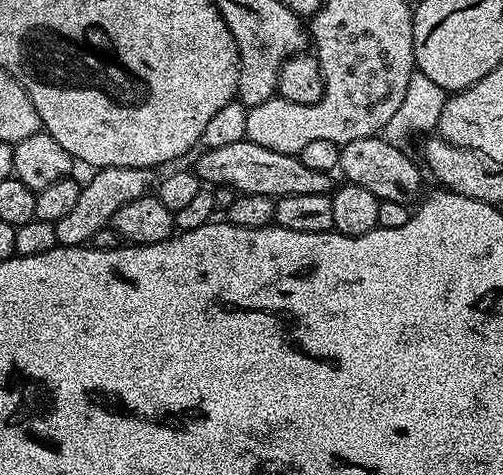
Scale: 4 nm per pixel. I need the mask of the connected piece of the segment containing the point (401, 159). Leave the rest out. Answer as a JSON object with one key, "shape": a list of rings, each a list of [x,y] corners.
{"shape":[[[381,136],[351,140],[341,146],[339,174],[342,174],[345,182],[367,188],[367,192],[371,192],[382,202],[398,202],[409,206],[422,197],[422,167],[417,167],[401,150],[403,149],[400,145],[388,142]]]}

